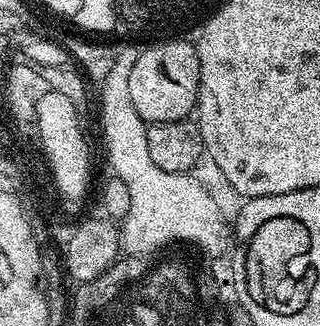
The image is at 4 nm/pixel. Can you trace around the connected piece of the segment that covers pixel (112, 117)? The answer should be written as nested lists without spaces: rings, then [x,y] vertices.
[[[128,46],[116,59],[112,58],[106,76],[99,83],[99,108],[104,112],[101,120],[106,131],[102,133],[102,146],[108,149],[108,162],[112,165],[111,173],[126,180],[126,189],[130,192],[130,212],[122,219],[122,226],[133,233],[144,230],[144,238],[135,237],[133,245],[139,250],[158,246],[162,251],[170,247],[172,240],[188,240],[208,250],[222,254],[230,246],[230,222],[224,219],[216,198],[191,173],[174,174],[162,172],[146,148],[148,126],[134,112],[134,103],[130,101],[128,77],[134,69],[134,60],[138,60],[141,47]]]

